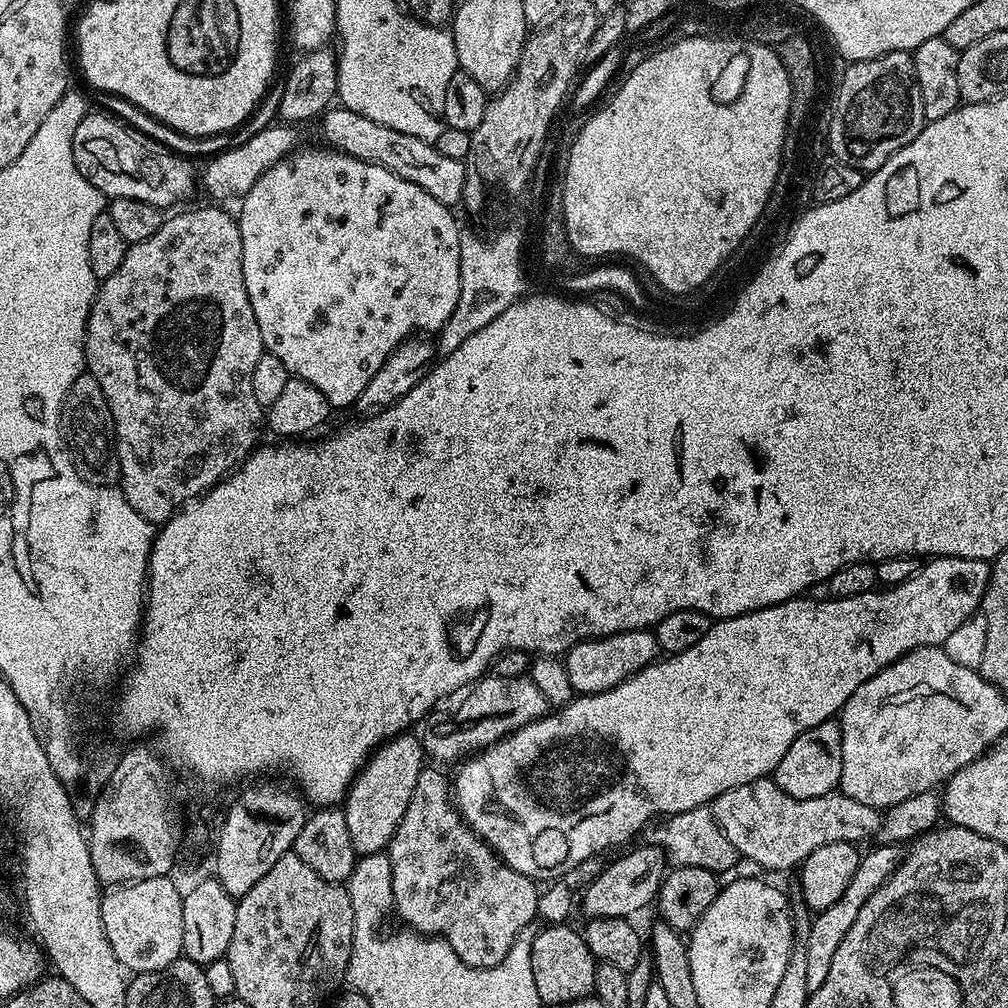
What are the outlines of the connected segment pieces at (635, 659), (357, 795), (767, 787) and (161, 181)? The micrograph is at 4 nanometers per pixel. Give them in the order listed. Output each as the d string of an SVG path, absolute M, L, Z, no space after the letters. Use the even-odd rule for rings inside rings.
M630 630L613 636L601 636L595 640L578 642L562 661L570 677L573 693L592 696L594 693L608 692L628 677L641 672L646 666L655 664L660 655L655 631Z
M401 734L381 744L373 751L364 767L356 773L348 795L342 801L346 827L350 830L350 842L354 842L354 850L360 856L369 856L375 852L383 852L394 838L394 830L398 830L398 822L402 822L402 814L406 814L406 806L410 806L410 794L414 794L414 782L418 782L418 774L426 766L426 753L420 737L416 734Z
M772 778L734 786L711 801L710 807L722 834L726 834L726 838L730 838L734 850L738 850L743 859L758 862L769 873L784 872L787 868L792 867L795 869L803 864L806 857L814 854L814 850L818 850L818 846L826 846L830 842L859 845L860 840L871 841L875 837L876 831L880 829L882 819L881 813L877 809L866 806L862 802L854 802L854 798L844 795L839 790L818 798L794 798L782 791L776 785L775 779Z
M89 111L88 115L82 118L82 122L78 122L78 130L74 130L72 149L74 162L82 178L86 178L86 182L90 182L105 198L134 198L152 204L155 208L168 210L171 204L182 203L195 188L198 188L198 168L192 165L195 163L189 157L146 138L140 128L128 127L107 111L99 111Z

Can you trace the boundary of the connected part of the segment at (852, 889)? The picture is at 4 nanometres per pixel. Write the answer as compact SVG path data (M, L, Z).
M876 844L869 852L865 851L860 857L858 870L854 870L854 878L850 878L850 886L842 893L842 898L834 902L834 906L826 906L826 910L815 913L812 916L810 934L806 938L806 982L809 993L818 990L822 982L826 982L826 974L830 974L830 961L838 946L842 946L842 938L846 938L846 930L854 926L854 918L858 918L858 910L894 874L902 859L902 852L895 844Z

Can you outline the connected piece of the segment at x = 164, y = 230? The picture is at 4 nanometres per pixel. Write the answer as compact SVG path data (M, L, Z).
M223 207L192 208L189 212L180 212L177 216L169 215L162 226L158 226L158 234L150 234L137 244L129 244L126 258L122 258L122 266L110 274L110 278L99 281L96 297L92 300L92 309L88 315L88 329L84 335L84 362L87 375L93 376L102 386L102 394L106 394L106 402L110 406L112 421L116 427L116 453L120 463L119 489L124 493L126 502L153 524L159 526L169 520L184 505L204 495L208 489L220 483L239 465L261 439L262 421L265 409L260 407L254 394L252 379L254 366L258 366L258 358L265 355L262 334L258 326L258 318L254 318L254 306L250 306L250 298L246 294L246 282L242 274L242 234L240 222L235 215L223 212Z

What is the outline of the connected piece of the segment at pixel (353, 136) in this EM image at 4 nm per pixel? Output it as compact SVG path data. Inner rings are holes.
M343 106L329 107L328 111L319 117L320 136L325 145L345 152L359 160L382 166L398 178L406 178L406 182L414 182L414 186L422 186L426 194L438 198L438 202L456 206L464 198L464 162L448 158L440 154L435 143L419 140L410 134L402 134L398 130L390 130L390 126L382 126L362 114Z

